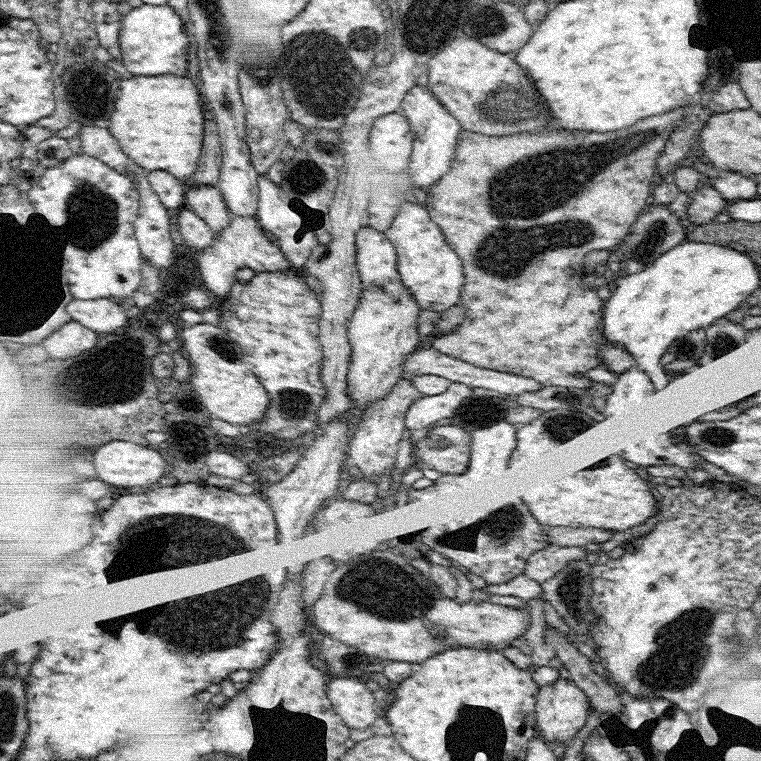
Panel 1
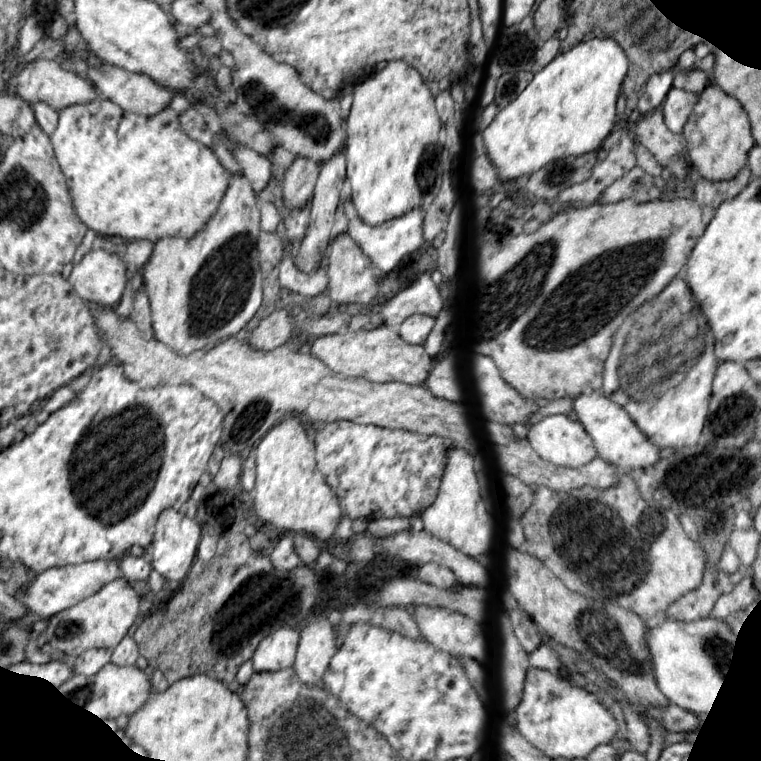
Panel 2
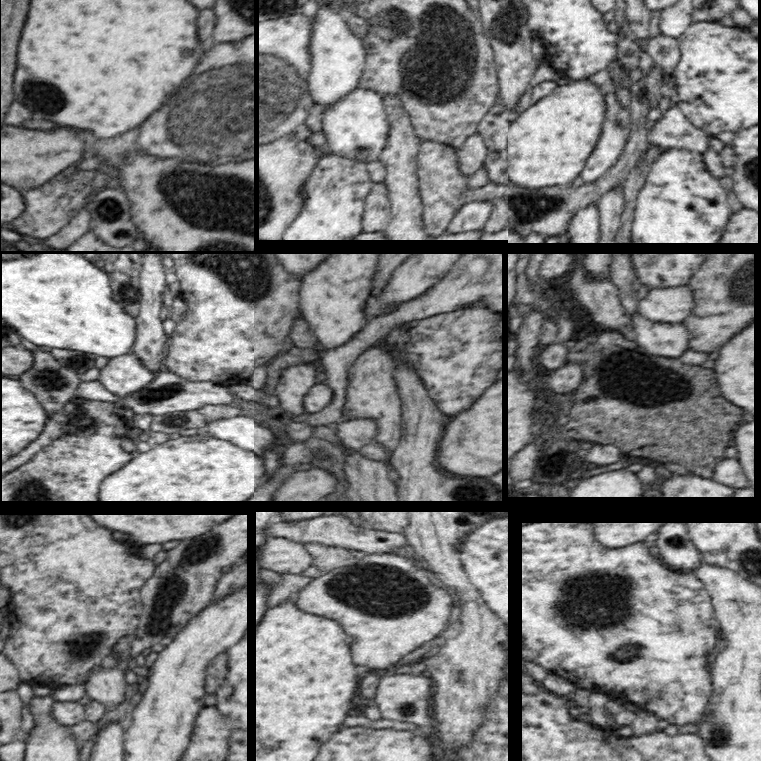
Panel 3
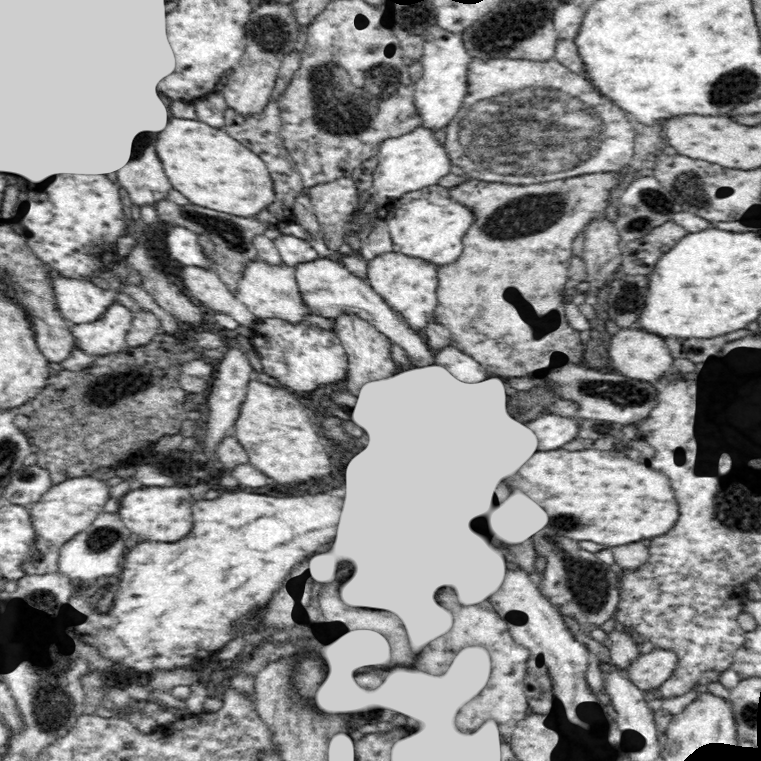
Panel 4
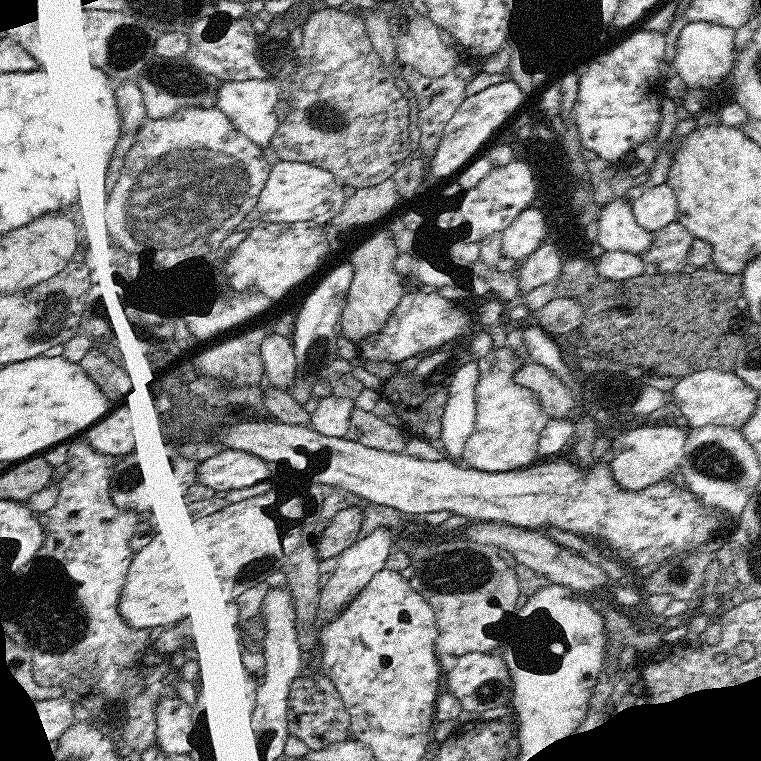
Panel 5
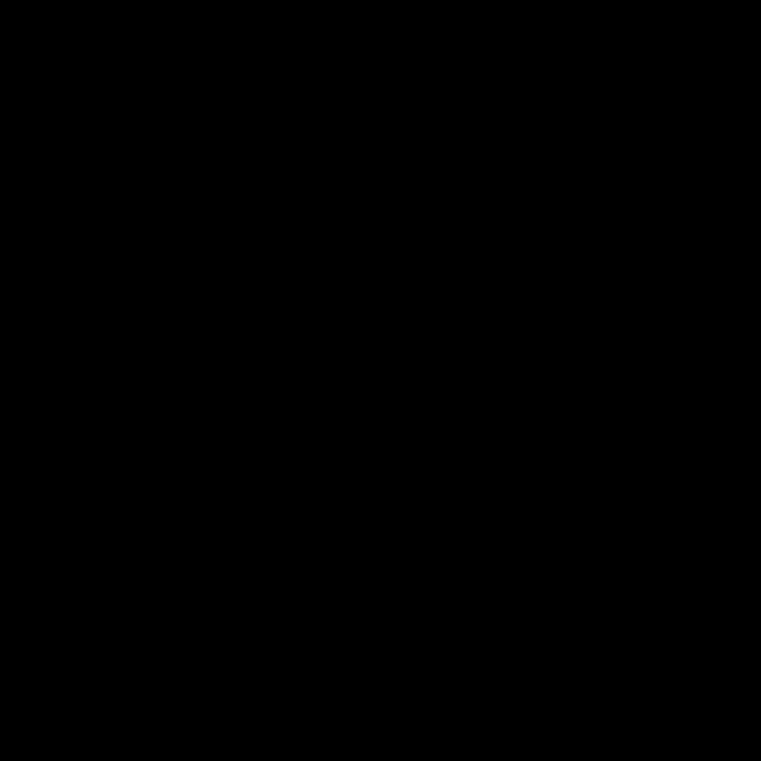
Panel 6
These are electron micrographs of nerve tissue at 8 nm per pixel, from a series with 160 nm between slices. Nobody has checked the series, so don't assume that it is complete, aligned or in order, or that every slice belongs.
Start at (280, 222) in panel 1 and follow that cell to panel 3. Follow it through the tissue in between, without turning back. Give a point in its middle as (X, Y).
(427, 265)

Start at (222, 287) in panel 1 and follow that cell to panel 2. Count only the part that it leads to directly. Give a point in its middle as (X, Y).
(458, 517)

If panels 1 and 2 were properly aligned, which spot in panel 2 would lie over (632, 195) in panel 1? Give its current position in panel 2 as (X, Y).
(623, 204)

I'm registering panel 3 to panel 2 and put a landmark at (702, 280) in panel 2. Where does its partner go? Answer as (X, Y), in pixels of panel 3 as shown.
(160, 112)

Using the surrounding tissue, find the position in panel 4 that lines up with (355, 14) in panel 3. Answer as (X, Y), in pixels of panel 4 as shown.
(416, 62)

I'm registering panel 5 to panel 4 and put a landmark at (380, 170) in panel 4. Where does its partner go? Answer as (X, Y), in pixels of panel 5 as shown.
(329, 190)

